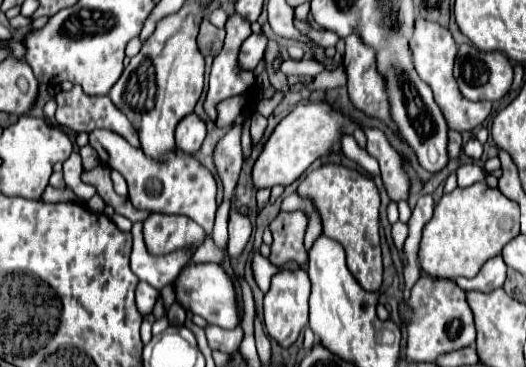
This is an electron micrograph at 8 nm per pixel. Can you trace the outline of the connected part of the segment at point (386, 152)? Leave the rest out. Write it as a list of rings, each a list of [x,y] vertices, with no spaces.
[[[364,128],[366,134],[366,150],[370,156],[374,156],[382,166],[382,182],[386,186],[386,192],[390,200],[400,202],[408,200],[410,194],[410,178],[406,174],[404,156],[388,142],[386,134],[380,128]]]

